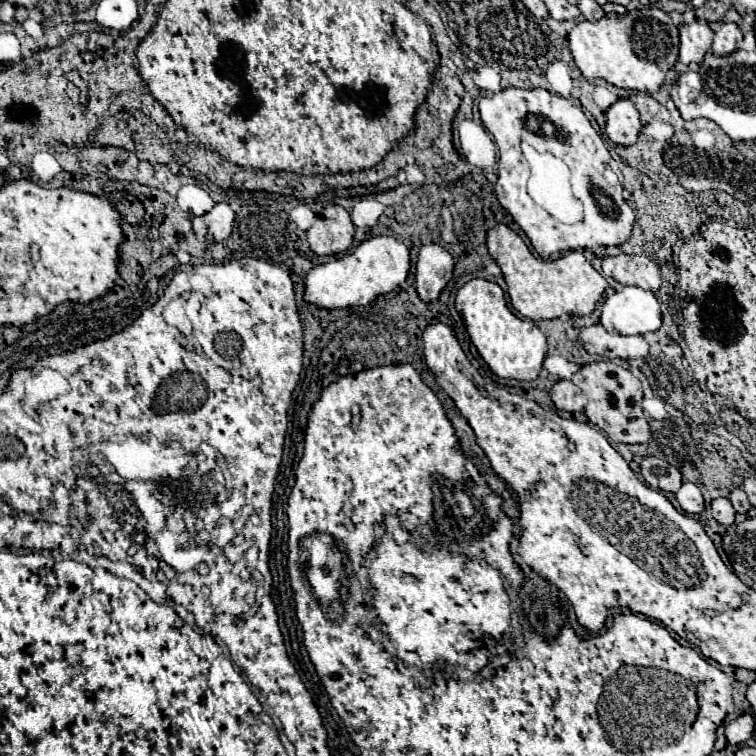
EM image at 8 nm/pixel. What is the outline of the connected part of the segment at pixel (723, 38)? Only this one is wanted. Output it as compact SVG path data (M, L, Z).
M720 22L714 32L714 44L712 44L712 54L716 56L728 56L734 50L738 50L742 44L742 32L736 24L732 22Z

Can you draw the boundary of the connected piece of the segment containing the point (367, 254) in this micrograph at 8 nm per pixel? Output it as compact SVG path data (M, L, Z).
M374 236L356 246L354 252L348 252L340 258L334 258L326 264L314 266L306 272L304 278L304 300L328 310L366 306L376 296L388 294L398 288L410 270L410 252L408 248L392 236Z

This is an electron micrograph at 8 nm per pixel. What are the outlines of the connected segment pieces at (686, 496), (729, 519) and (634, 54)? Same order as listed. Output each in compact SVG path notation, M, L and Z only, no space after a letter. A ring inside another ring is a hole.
M682 484L682 488L676 492L676 500L686 514L704 512L704 496L696 484Z
M716 498L716 500L712 500L712 516L716 522L720 522L724 526L732 526L736 512L728 498Z
M642 6L626 16L604 16L596 22L580 22L568 34L570 50L576 66L586 78L604 78L606 82L624 88L654 94L670 68L678 60L678 28L666 12L654 6Z

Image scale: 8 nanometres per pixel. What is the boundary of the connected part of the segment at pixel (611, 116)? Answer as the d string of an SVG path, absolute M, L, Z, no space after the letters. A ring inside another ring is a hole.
M630 100L614 102L606 112L606 136L618 146L632 146L642 130L640 114Z

